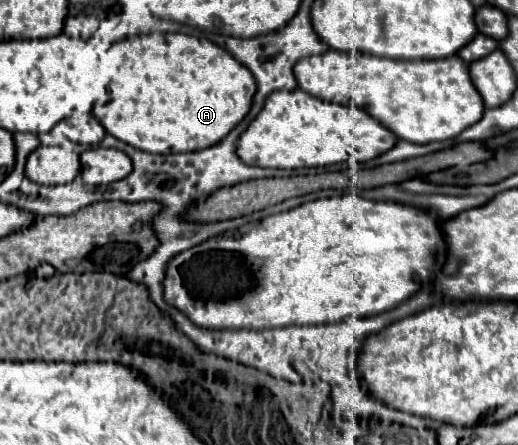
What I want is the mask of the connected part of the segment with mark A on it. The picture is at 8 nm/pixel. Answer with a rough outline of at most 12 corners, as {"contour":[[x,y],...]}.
{"contour":[[186,34],[110,48],[108,134],[152,152],[220,142],[256,80]]}

